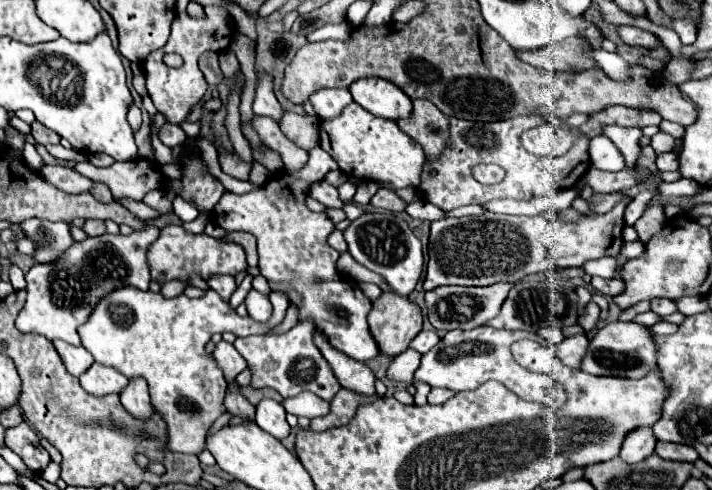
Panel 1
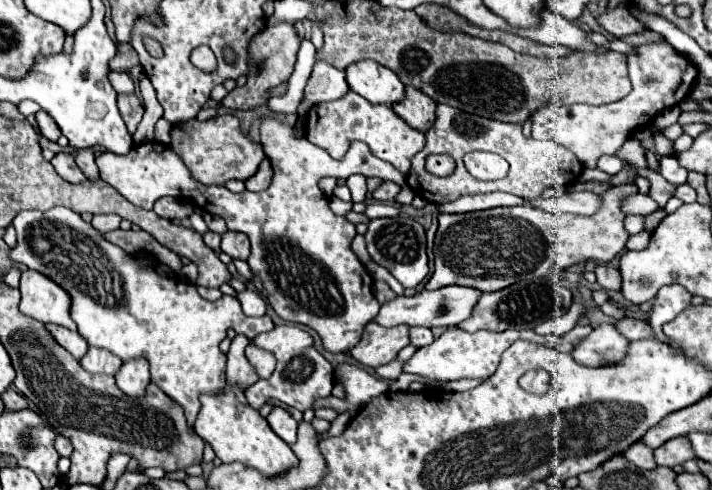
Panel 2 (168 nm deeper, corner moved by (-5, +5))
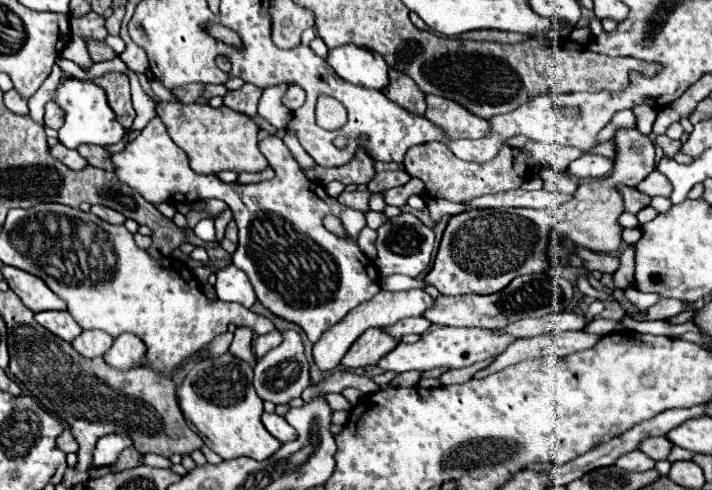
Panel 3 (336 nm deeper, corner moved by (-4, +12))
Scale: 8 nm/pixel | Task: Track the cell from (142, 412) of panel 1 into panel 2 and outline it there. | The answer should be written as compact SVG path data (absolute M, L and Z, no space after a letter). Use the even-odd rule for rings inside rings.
M139 357L139 359L125 361L123 369L117 371L115 381L117 381L117 387L125 391L129 397L141 397L145 393L147 383L151 381L147 359Z

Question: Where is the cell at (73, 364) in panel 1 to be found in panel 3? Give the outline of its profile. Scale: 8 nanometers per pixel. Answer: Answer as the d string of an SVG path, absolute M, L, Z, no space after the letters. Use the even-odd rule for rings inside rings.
M58 310L38 312L36 322L66 342L72 342L78 336L78 332L82 332L82 328L74 322L74 318L66 310L62 310L62 312L58 312Z

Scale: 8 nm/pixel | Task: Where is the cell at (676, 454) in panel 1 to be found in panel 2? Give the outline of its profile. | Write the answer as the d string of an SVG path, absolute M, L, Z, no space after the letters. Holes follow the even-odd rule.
M687 437L669 439L667 443L663 443L663 447L655 449L655 463L663 465L663 467L677 467L693 457L695 457L695 453L693 453Z

